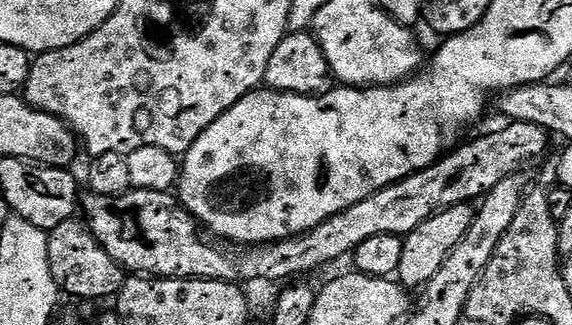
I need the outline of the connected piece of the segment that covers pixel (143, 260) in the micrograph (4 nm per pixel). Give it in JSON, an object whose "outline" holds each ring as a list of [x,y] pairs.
{"outline":[[[510,121],[502,130],[493,130],[458,150],[450,149],[448,153],[437,159],[435,164],[407,176],[403,180],[393,182],[387,188],[375,192],[375,196],[367,196],[367,200],[359,200],[359,204],[351,204],[343,212],[331,216],[331,220],[323,220],[315,228],[293,238],[286,238],[283,242],[266,244],[256,248],[238,249],[238,254],[232,254],[224,245],[210,240],[203,233],[202,227],[192,218],[180,201],[172,193],[164,190],[139,190],[130,188],[126,194],[112,198],[102,194],[86,193],[80,199],[79,210],[92,234],[99,240],[99,244],[126,272],[137,276],[151,278],[202,278],[216,282],[235,282],[246,284],[256,278],[265,282],[284,283],[286,280],[296,279],[298,276],[309,276],[312,270],[325,266],[328,262],[337,262],[341,257],[352,255],[353,251],[363,244],[363,240],[371,240],[371,236],[395,236],[401,238],[409,234],[423,220],[435,216],[440,210],[458,206],[464,202],[473,204],[482,196],[491,192],[499,180],[507,180],[507,176],[518,173],[528,162],[541,158],[549,146],[551,134],[539,124]]]}

